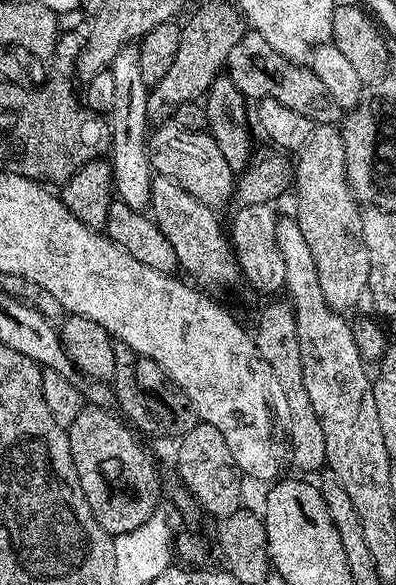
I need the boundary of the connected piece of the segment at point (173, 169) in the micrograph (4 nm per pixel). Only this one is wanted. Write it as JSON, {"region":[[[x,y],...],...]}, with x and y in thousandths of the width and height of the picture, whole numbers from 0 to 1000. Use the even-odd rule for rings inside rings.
{"region":[[[409,210],[399,222],[374,234],[379,287],[396,301],[422,303],[444,311],[475,333],[505,340],[505,347],[533,354],[553,354],[591,335],[596,296],[576,285],[576,272],[566,272],[566,258],[545,246],[528,226],[477,227],[472,221],[452,221],[437,210]]]}

